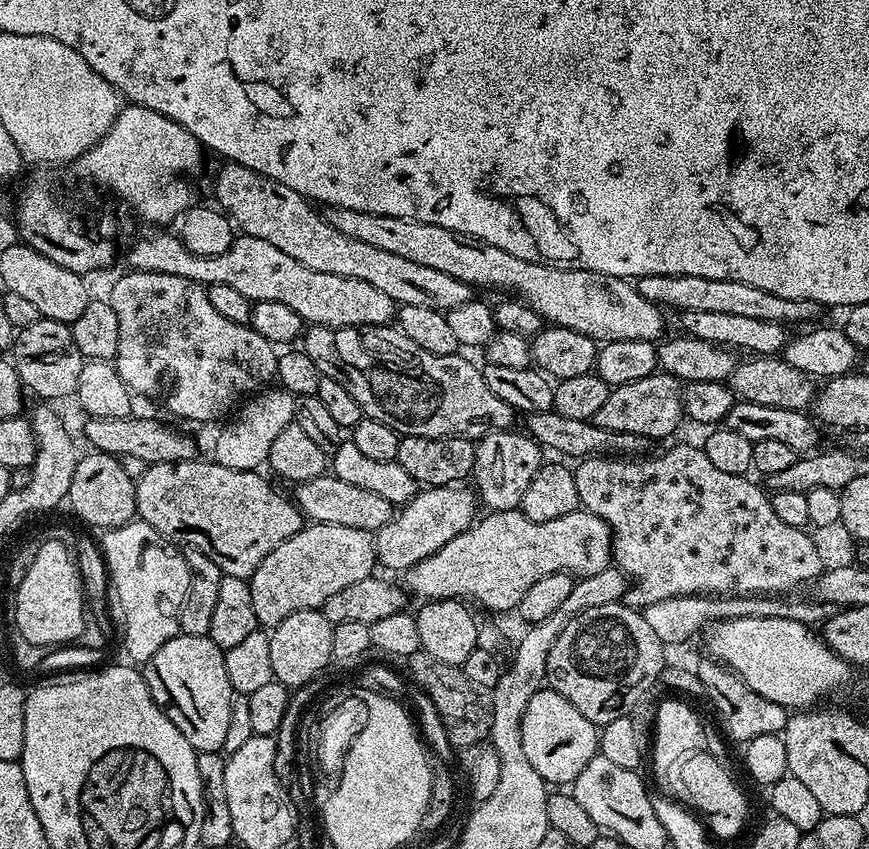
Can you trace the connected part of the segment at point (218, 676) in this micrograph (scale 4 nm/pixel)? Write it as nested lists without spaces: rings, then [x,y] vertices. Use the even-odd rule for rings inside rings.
[[[206,636],[170,638],[154,658],[143,665],[144,680],[156,705],[182,730],[186,742],[197,752],[220,752],[230,726],[234,693],[226,674],[225,649]]]

